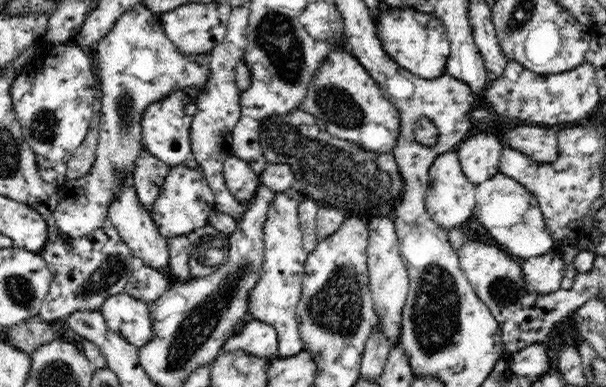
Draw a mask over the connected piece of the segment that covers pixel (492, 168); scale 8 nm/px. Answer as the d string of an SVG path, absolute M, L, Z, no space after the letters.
M492 134L470 135L457 145L457 156L468 180L474 185L492 179L499 172L499 161L505 147Z

